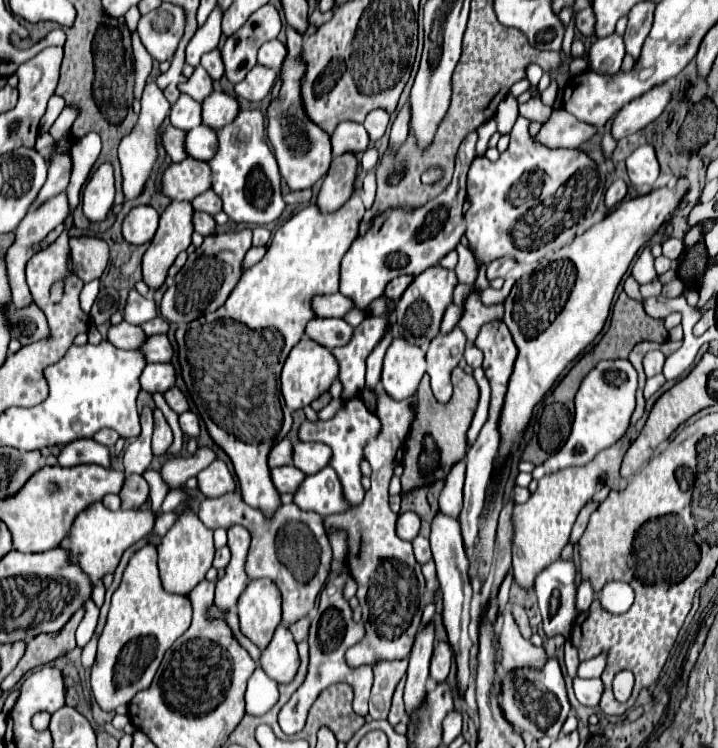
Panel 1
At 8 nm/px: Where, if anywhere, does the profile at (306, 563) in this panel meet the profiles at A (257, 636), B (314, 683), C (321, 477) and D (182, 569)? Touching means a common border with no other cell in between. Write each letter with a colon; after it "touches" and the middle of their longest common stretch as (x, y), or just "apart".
A: touches (278, 591)
B: touches (320, 592)
C: touches (309, 510)
D: touches (203, 523)

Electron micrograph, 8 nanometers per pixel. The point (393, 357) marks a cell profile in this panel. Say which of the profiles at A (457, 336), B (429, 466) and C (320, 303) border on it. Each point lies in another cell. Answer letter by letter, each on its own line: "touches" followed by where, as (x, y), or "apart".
A: touches (425, 362)
B: touches (419, 383)
C: apart

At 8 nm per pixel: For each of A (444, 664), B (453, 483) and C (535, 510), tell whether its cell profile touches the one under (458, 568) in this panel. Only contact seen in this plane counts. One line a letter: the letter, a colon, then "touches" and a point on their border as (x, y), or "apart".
A: touches (451, 648)
B: touches (448, 514)
C: apart

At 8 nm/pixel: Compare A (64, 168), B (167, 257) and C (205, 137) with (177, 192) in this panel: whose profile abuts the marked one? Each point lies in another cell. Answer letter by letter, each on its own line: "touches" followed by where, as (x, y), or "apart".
A: apart
B: touches (181, 200)
C: touches (195, 159)

